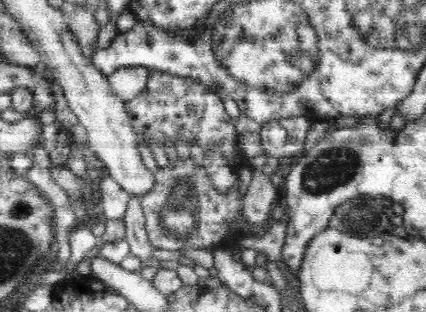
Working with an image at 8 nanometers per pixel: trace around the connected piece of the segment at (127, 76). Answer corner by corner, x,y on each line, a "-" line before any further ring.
127,66
116,69
108,75
108,80
111,89
126,102
145,89
150,72
151,70
146,67

